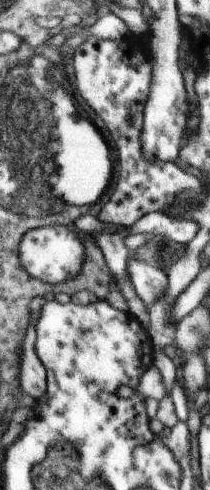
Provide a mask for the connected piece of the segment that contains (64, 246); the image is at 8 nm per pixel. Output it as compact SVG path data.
M50 225L30 229L17 246L17 256L20 258L21 267L36 280L48 283L74 280L81 270L85 258L82 239L66 225Z

